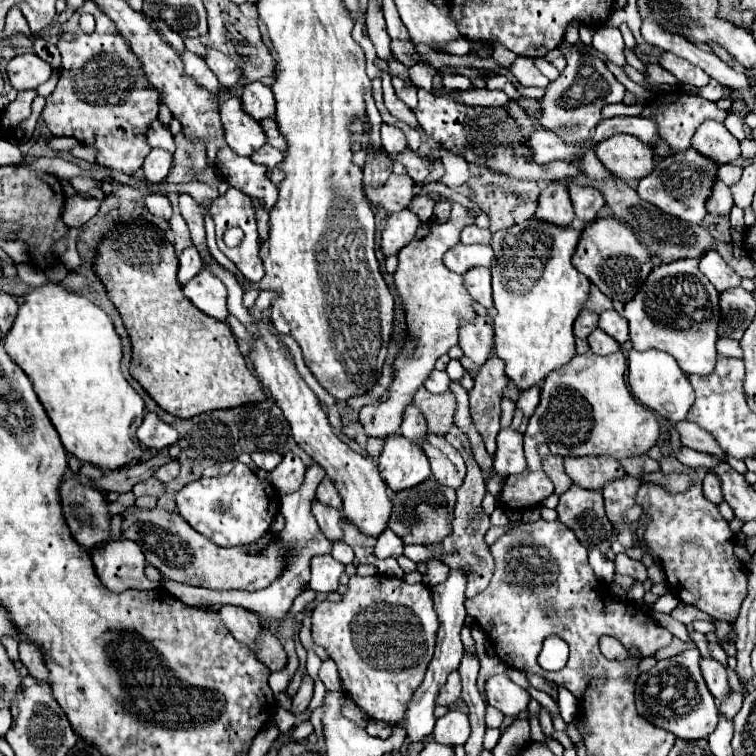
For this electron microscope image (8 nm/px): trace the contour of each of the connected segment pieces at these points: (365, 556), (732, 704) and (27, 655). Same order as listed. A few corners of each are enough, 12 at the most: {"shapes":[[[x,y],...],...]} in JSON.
{"shapes":[[[345,517],[345,537],[353,547],[359,563],[375,563],[373,547],[377,539],[361,535]],[[729,691],[729,699],[719,703],[721,715],[733,719],[741,709],[743,695]],[[19,643],[19,659],[31,677],[45,681],[49,671],[33,643]]]}

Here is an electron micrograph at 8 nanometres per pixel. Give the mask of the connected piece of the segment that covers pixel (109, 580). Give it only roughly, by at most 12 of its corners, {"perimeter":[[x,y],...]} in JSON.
{"perimeter":[[129,539],[93,547],[101,583],[113,593],[153,589],[145,555]]}

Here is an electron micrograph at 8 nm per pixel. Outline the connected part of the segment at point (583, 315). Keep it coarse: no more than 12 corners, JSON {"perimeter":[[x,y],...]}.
{"perimeter":[[583,309],[575,319],[575,337],[585,339],[597,329],[599,315]]}

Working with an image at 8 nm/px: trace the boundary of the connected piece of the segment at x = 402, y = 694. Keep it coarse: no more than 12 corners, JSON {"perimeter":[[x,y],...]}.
{"perimeter":[[353,575],[313,641],[397,725],[433,657],[429,587]]}

